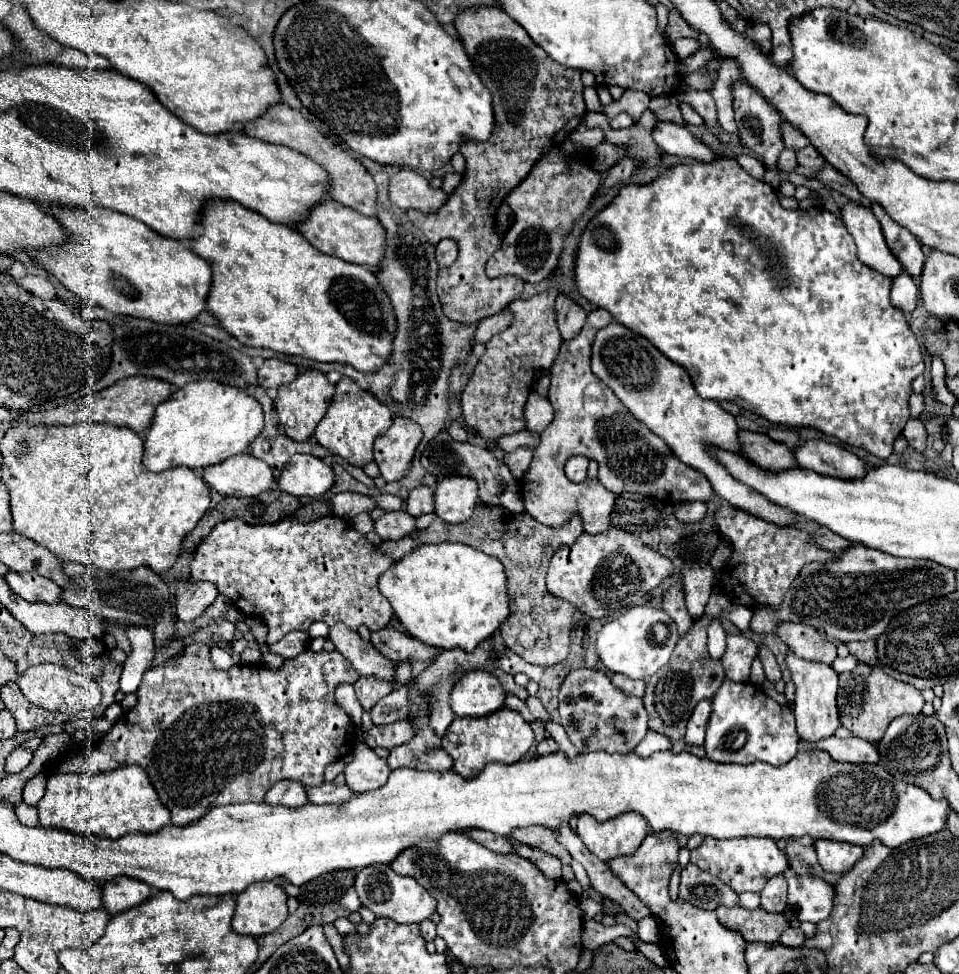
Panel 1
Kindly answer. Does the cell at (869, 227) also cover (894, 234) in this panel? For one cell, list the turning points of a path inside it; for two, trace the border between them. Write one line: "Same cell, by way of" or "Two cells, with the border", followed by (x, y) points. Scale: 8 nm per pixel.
Two cells, with the border (870, 206), (875, 218), (877, 218), (881, 225), (891, 252), (903, 265), (904, 271)

